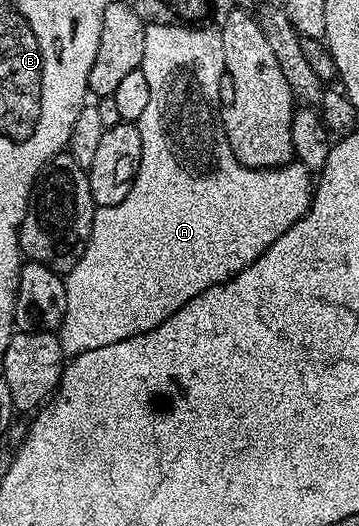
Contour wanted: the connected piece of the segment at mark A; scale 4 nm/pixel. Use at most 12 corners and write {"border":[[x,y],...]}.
{"border":[[145,27],[137,181],[64,275],[66,355],[119,344],[309,211],[221,125],[216,29]]}

